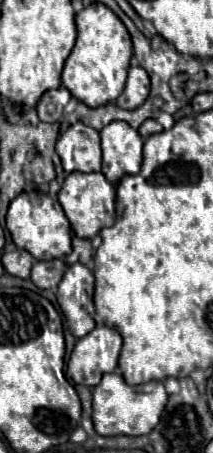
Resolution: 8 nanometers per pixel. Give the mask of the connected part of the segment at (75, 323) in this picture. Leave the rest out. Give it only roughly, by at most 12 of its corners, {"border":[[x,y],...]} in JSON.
{"border":[[71,265],[57,301],[77,339],[95,329],[93,272]]}

